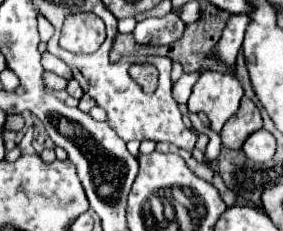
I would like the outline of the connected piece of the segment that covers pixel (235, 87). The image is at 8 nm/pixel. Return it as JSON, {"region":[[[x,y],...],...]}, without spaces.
{"region":[[[203,72],[193,86],[193,94],[187,102],[189,112],[203,112],[209,118],[209,128],[221,132],[223,124],[237,112],[243,88],[235,76],[221,72]]]}

